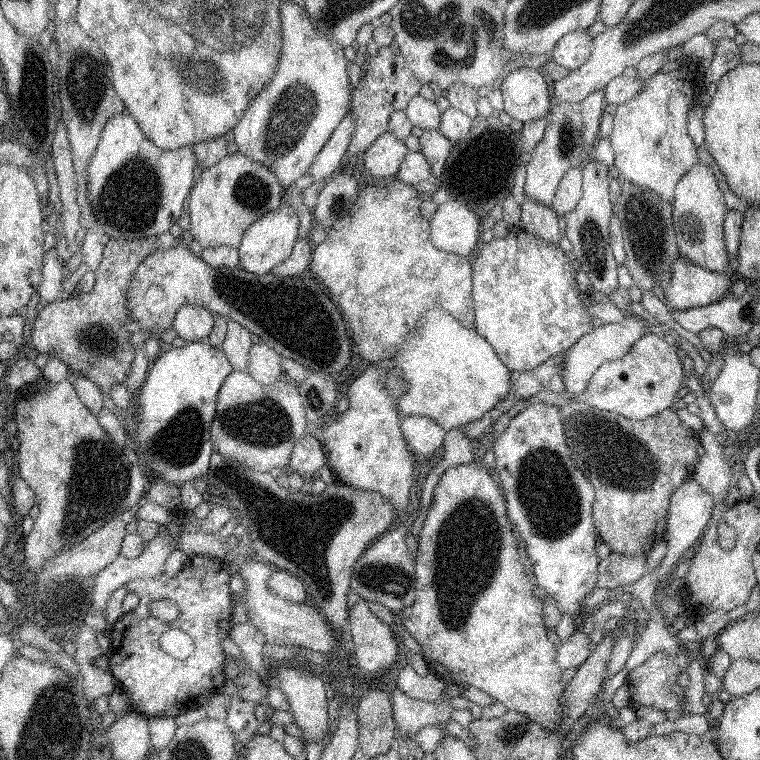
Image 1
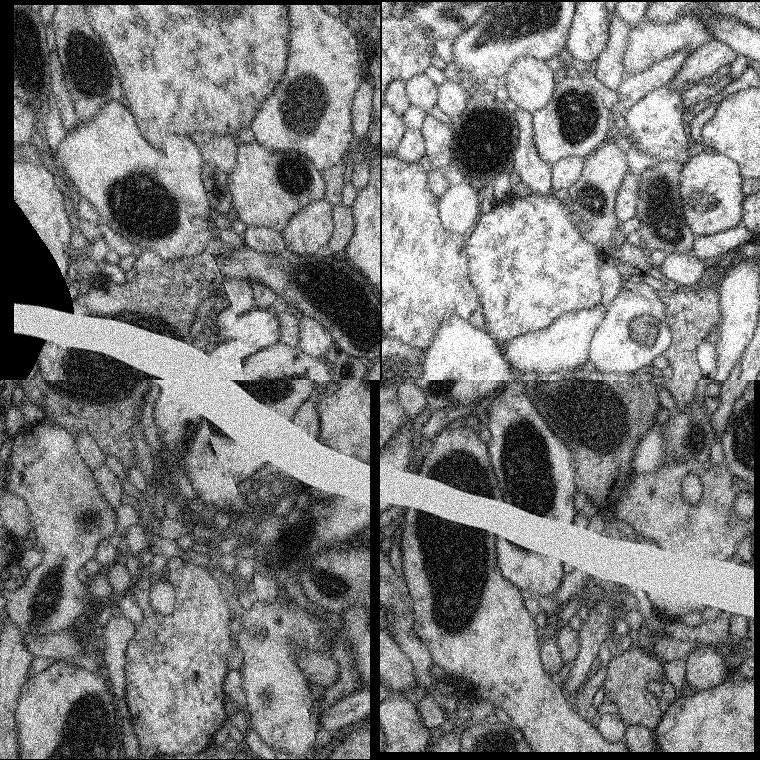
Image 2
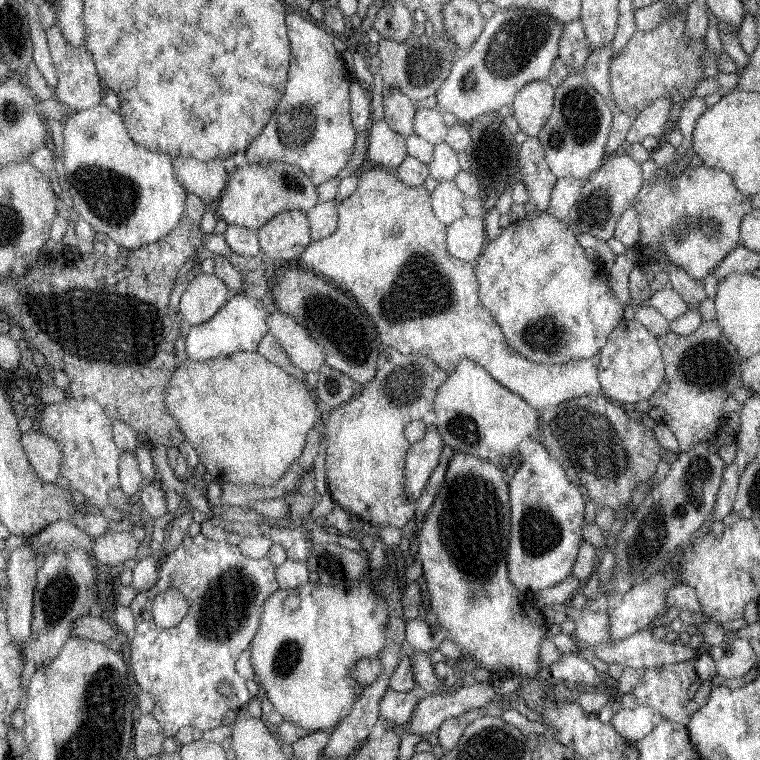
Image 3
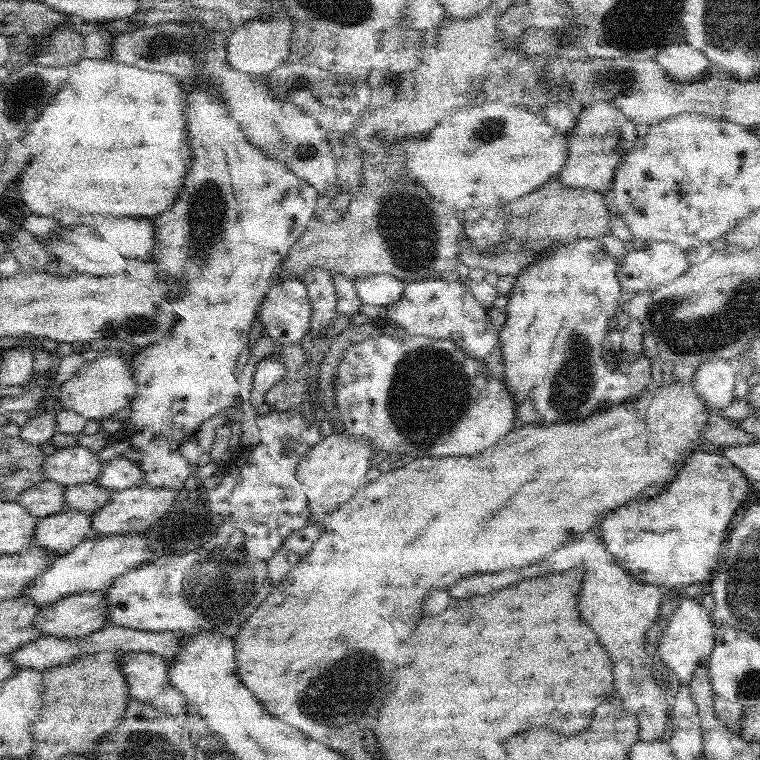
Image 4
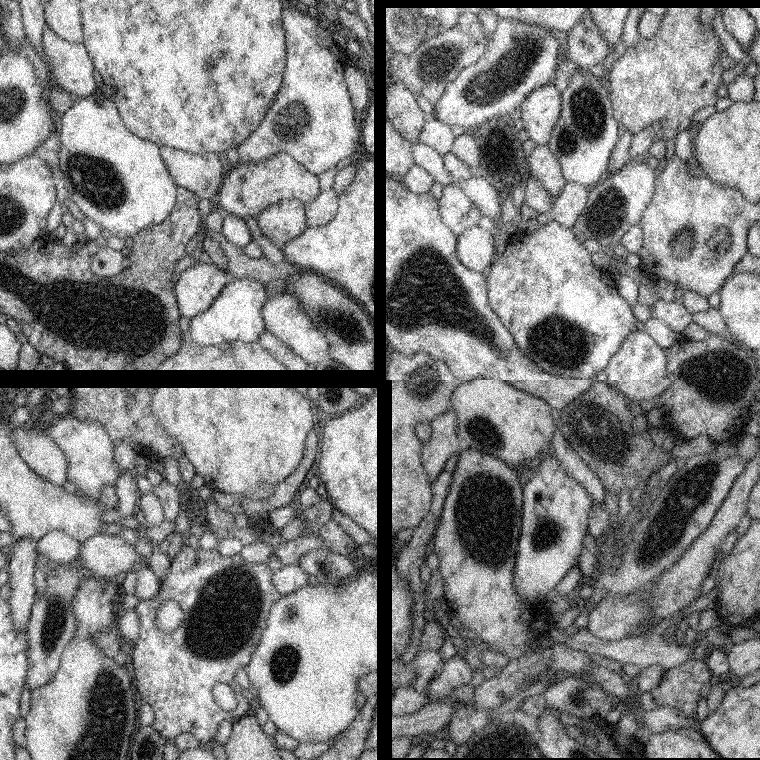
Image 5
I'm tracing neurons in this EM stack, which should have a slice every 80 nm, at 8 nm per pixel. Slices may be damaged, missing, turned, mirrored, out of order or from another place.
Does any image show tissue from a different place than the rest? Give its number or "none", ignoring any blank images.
4

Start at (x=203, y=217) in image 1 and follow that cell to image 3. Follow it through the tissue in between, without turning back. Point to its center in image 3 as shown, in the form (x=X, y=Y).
(x=256, y=192)

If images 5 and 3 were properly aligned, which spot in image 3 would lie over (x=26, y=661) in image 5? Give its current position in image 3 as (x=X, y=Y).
(x=29, y=654)

